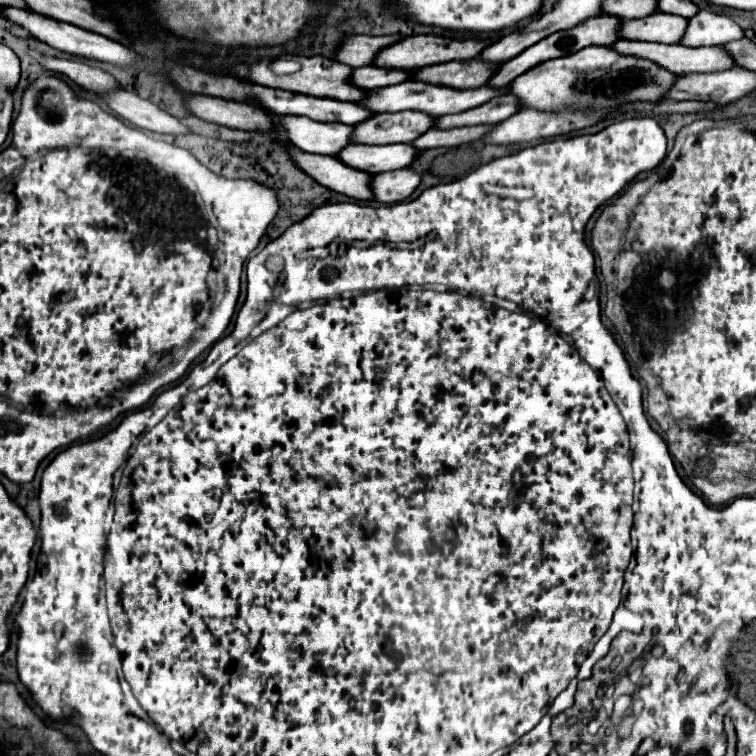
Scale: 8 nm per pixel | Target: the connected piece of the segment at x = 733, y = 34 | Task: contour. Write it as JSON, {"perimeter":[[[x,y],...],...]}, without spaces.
{"perimeter":[[[700,10],[690,18],[688,30],[680,44],[686,46],[722,46],[732,40],[744,38],[744,30],[730,18],[714,14],[710,10]]]}

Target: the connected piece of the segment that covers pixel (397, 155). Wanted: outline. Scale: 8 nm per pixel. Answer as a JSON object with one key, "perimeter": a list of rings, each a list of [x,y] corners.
{"perimeter":[[[350,144],[338,152],[338,160],[348,164],[350,168],[358,168],[368,174],[406,168],[416,156],[418,152],[410,144],[390,144],[390,146]]]}

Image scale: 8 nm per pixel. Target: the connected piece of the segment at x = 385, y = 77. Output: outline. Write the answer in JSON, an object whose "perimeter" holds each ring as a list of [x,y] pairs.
{"perimeter":[[[378,66],[354,68],[352,74],[350,74],[350,82],[358,84],[358,88],[366,88],[366,90],[400,84],[400,82],[404,82],[408,78],[410,78],[410,72],[388,70],[388,68],[378,68]]]}

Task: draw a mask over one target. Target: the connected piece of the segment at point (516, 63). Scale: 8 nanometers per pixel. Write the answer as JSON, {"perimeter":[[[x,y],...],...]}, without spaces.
{"perimeter":[[[600,14],[600,16],[596,16],[596,18],[588,18],[586,22],[574,26],[574,28],[570,28],[570,30],[554,32],[554,34],[546,36],[544,40],[536,42],[534,46],[526,48],[524,52],[520,52],[520,54],[514,56],[512,60],[504,62],[502,68],[498,68],[498,70],[494,72],[494,76],[488,80],[486,86],[498,90],[498,88],[508,86],[508,84],[514,80],[514,76],[520,76],[522,72],[526,72],[526,70],[530,70],[530,68],[534,68],[534,66],[550,60],[550,58],[568,56],[568,54],[574,54],[574,52],[578,52],[578,50],[582,50],[582,48],[586,48],[586,46],[592,46],[592,44],[600,44],[600,46],[614,44],[614,42],[618,40],[618,24],[622,24],[622,20],[618,20],[618,16],[602,16],[602,14]]]}

